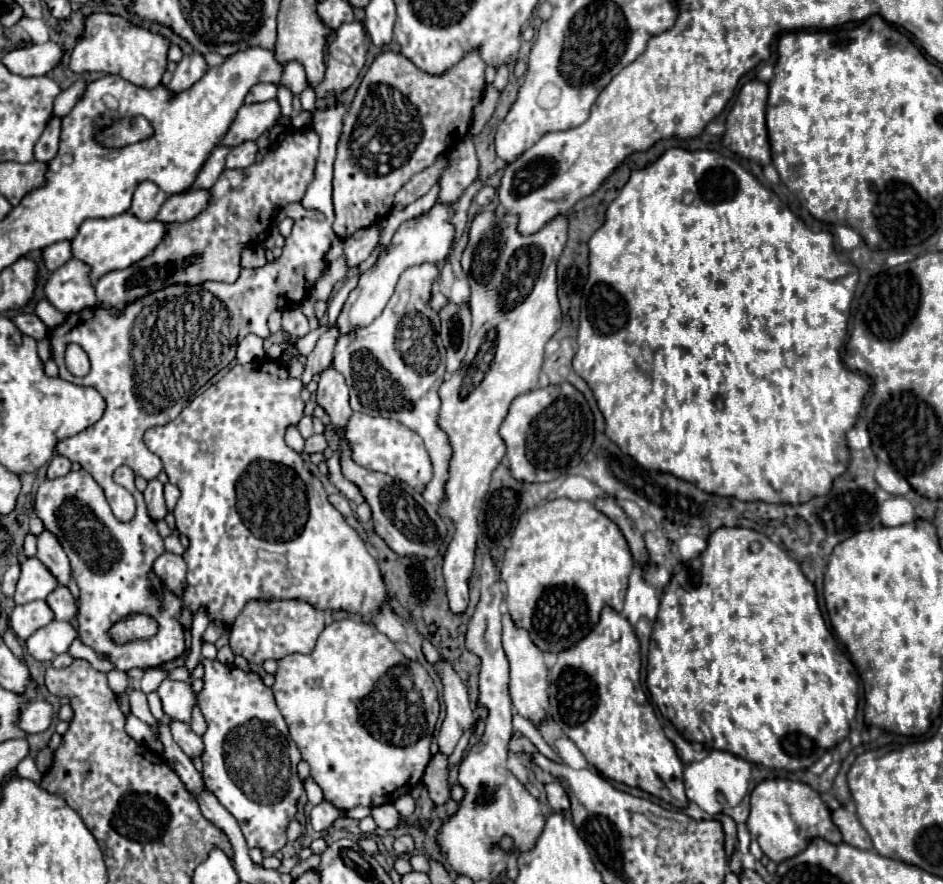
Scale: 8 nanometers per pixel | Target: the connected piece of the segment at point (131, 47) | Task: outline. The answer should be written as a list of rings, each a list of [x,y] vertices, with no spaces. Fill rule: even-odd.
[[[95,12],[85,16],[85,30],[77,38],[77,44],[69,58],[69,68],[75,74],[105,72],[117,74],[141,88],[155,88],[161,84],[161,76],[167,68],[167,50],[171,40],[159,32],[143,26],[133,26],[125,18],[107,12]]]

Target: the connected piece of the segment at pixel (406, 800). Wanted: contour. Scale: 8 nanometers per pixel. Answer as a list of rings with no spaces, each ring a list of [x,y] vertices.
[[[409,794],[397,798],[397,800],[393,802],[393,806],[395,806],[395,808],[399,810],[399,814],[403,814],[403,816],[411,816],[411,814],[413,814],[413,798],[409,798]]]

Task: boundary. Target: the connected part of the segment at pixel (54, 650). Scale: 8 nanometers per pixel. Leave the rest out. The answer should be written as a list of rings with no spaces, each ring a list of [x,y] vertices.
[[[53,620],[51,624],[39,628],[31,638],[27,638],[27,652],[43,662],[53,660],[55,656],[67,652],[75,638],[77,630],[71,622]]]

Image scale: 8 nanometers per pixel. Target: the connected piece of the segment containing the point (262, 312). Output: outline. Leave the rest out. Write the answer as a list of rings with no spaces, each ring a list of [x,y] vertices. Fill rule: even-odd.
[[[335,102],[323,110],[315,110],[313,114],[313,130],[317,132],[321,144],[315,178],[307,186],[301,204],[303,208],[321,210],[325,220],[295,220],[295,226],[285,238],[283,254],[279,258],[267,262],[263,268],[243,268],[233,284],[171,284],[127,304],[121,314],[117,314],[117,308],[83,308],[81,312],[67,316],[67,320],[61,324],[65,328],[57,326],[49,332],[51,336],[47,336],[47,340],[53,360],[59,366],[59,378],[77,386],[91,386],[105,400],[105,412],[101,420],[75,436],[59,440],[55,454],[65,456],[71,462],[79,462],[81,468],[95,478],[119,520],[133,518],[135,498],[129,490],[113,482],[115,468],[125,464],[145,480],[157,478],[157,474],[163,470],[161,458],[155,456],[143,442],[145,430],[177,418],[177,414],[183,410],[183,396],[187,404],[191,394],[195,394],[211,376],[215,376],[235,358],[237,336],[238,340],[250,333],[263,339],[269,337],[267,319],[270,312],[279,308],[281,294],[305,294],[307,298],[313,284],[327,272],[329,262],[325,254],[331,246],[331,240],[335,238],[331,228],[335,218],[331,202],[333,162],[345,114],[347,106],[341,102]],[[69,342],[79,344],[89,356],[91,370],[85,378],[73,376],[63,362],[65,346]]]

